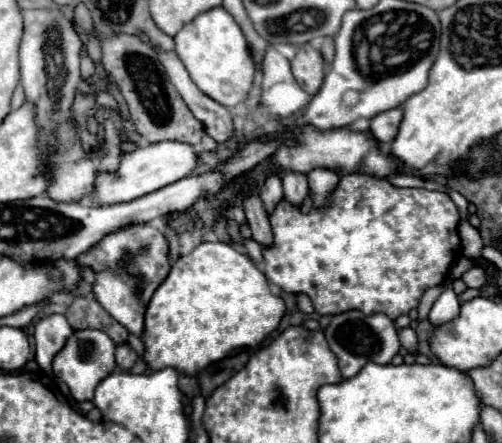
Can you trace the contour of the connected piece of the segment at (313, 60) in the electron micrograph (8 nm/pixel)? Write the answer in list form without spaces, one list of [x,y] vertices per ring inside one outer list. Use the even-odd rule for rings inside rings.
[[[302,44],[296,50],[296,56],[292,60],[292,74],[300,88],[314,96],[324,80],[324,60],[322,54],[316,52],[310,44]]]

